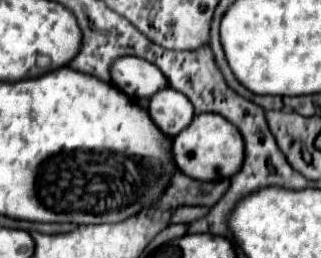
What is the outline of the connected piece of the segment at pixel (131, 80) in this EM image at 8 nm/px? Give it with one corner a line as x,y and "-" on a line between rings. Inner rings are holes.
133,56
115,58
111,62
109,72
111,72
111,82
129,98
135,100
151,98
157,90
169,84
167,78
161,74
161,70
143,58
133,58

